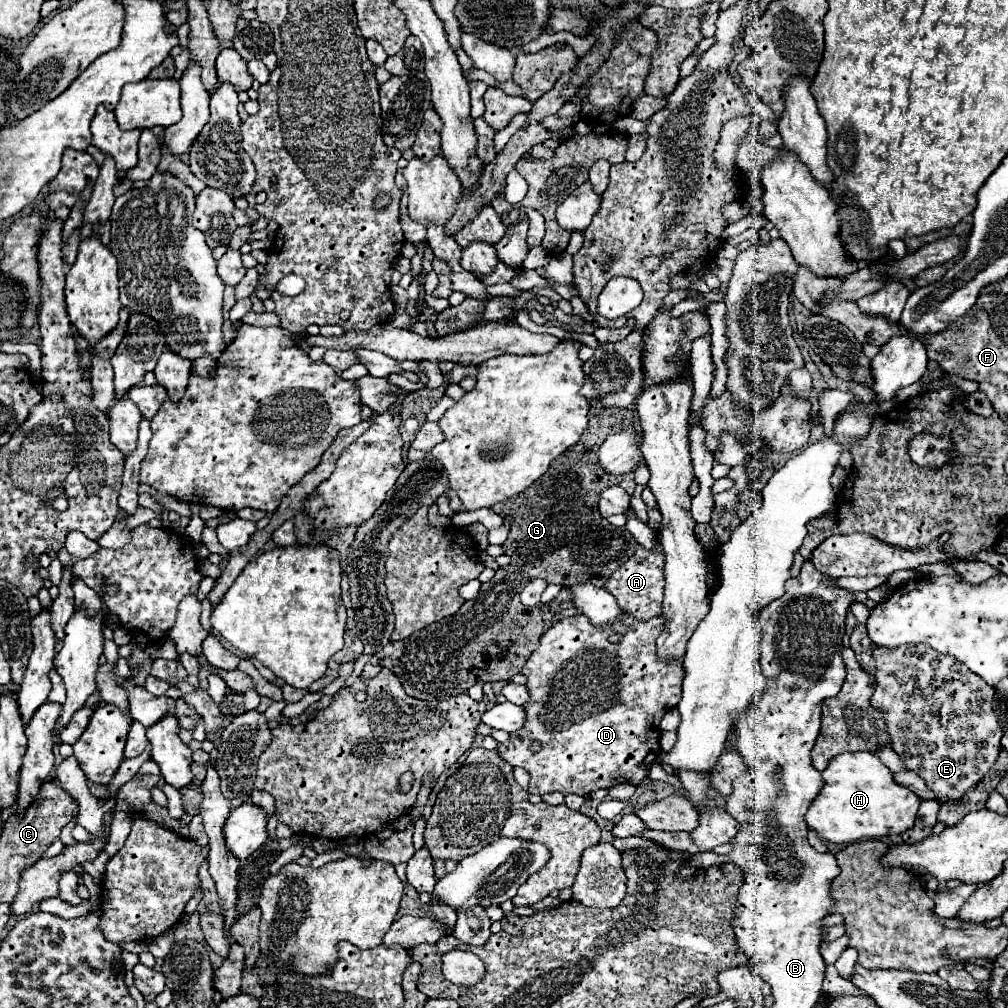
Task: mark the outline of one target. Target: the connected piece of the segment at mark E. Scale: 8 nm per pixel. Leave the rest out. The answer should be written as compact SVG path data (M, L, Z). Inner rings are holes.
M900 646L892 650L874 648L874 658L876 690L872 694L872 706L886 712L884 718L888 722L894 752L912 772L924 778L926 786L936 794L938 802L960 800L966 790L974 788L984 778L1000 754L1000 738L1004 732L992 710L994 688L980 680L956 658L938 654L928 646Z

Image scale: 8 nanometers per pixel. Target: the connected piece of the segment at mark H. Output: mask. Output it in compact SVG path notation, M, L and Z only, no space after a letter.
M844 752L830 760L822 772L824 788L806 812L806 822L820 838L836 844L852 844L856 840L882 838L902 834L914 826L920 798L906 786L898 786L892 772L872 752Z

